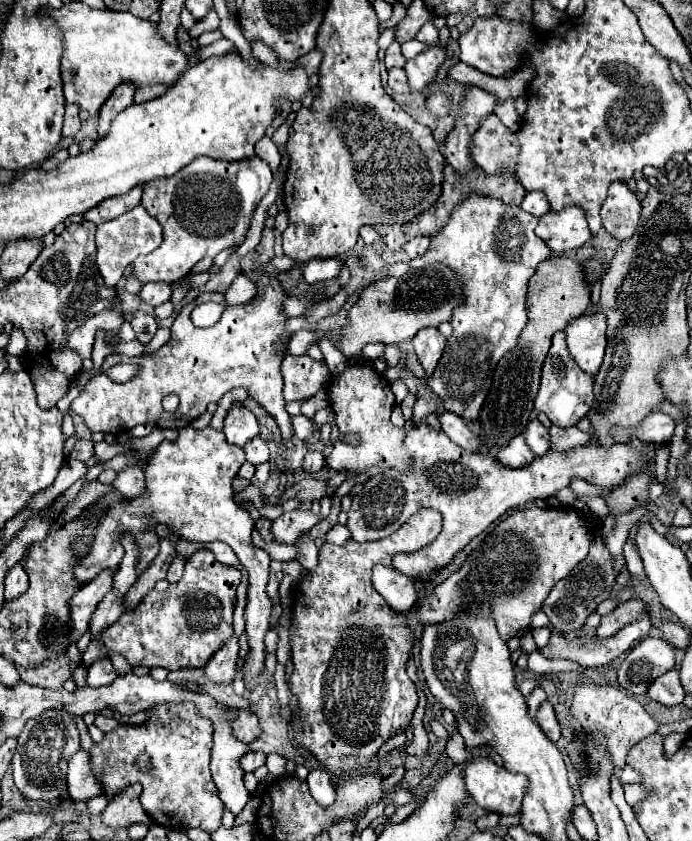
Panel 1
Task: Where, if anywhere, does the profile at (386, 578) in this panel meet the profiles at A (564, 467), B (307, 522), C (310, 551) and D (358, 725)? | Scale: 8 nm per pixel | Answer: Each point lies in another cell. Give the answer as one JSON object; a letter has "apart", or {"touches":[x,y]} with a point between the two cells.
{"A":{"touches":[405,574]},"B":"apart","C":"apart","D":{"touches":[378,591]}}

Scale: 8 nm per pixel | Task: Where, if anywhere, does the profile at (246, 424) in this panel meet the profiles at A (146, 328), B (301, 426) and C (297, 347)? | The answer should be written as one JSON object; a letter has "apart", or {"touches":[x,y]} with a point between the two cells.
{"A":"apart","B":"apart","C":"apart"}

